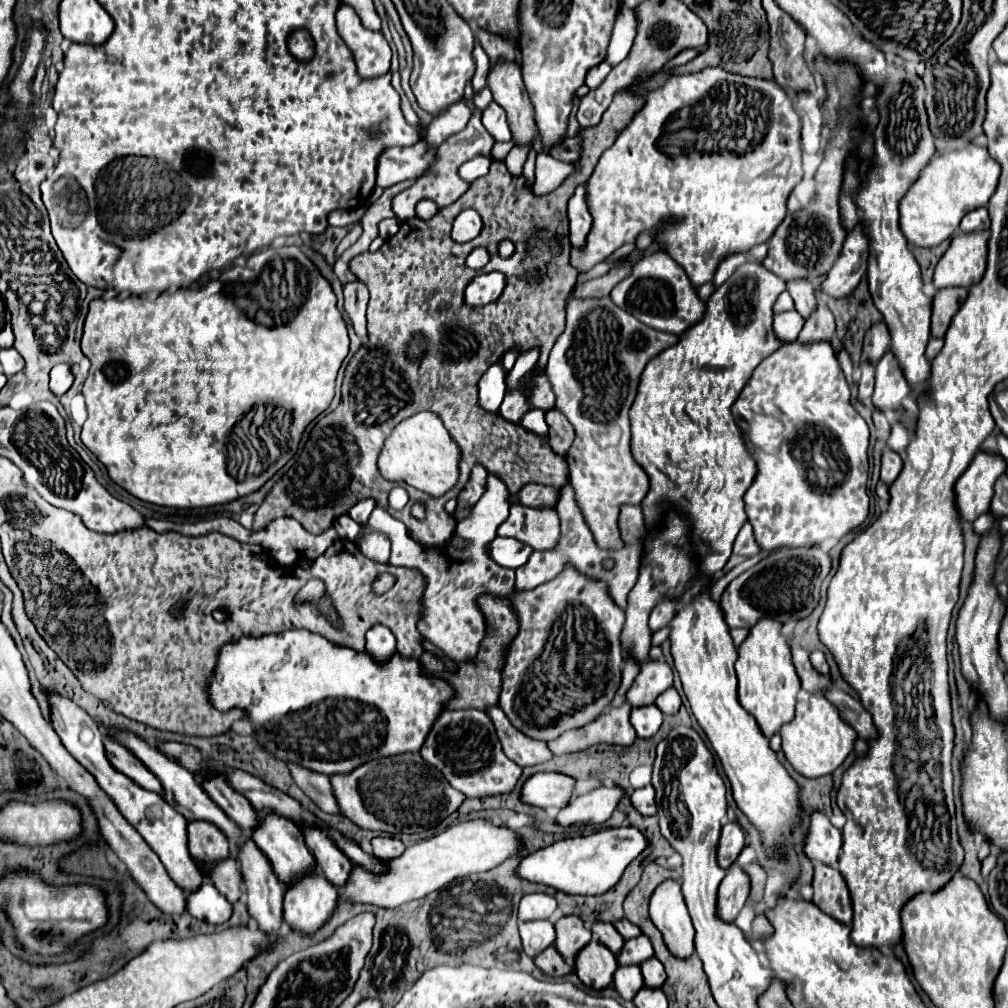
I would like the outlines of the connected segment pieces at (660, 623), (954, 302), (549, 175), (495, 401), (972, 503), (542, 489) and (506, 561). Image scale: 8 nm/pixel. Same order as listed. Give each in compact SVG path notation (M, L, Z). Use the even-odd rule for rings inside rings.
M658 602L650 614L650 620L648 620L648 626L652 632L668 626L668 620L672 620L674 612L678 610L678 604L676 602Z
M944 288L934 296L932 306L932 336L944 338L954 314L960 310L968 296L968 288Z
M544 152L536 156L536 182L534 182L534 194L544 196L556 190L570 174L575 170L571 162L560 162Z
M492 364L486 374L480 380L480 406L486 412L496 414L502 400L504 400L504 372L502 372L502 364Z
M978 452L966 472L954 484L954 504L960 522L974 522L980 514L988 512L994 494L994 482L1006 470L1002 456Z
M528 484L518 494L510 496L508 500L512 504L524 504L530 508L554 508L558 502L558 488L552 486L540 486L540 484Z
M496 538L492 544L490 544L490 554L492 558L500 564L500 566L506 566L506 568L520 568L522 564L528 562L530 554L532 554L532 548L514 540L514 538Z

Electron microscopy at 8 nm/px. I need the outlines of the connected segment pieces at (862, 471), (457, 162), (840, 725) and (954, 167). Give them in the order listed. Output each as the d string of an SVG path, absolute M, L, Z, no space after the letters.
M788 342L772 356L762 360L746 382L738 400L732 406L738 424L750 424L752 416L778 416L784 424L784 440L776 454L754 452L758 460L758 476L754 486L746 492L746 514L754 528L754 538L760 550L796 548L816 544L826 538L842 538L858 528L868 518L868 426L850 404L850 388L840 370L836 354L830 344L800 344Z
M475 108L470 122L466 124L466 128L464 128L462 132L450 136L446 142L442 142L442 144L438 146L438 150L436 150L436 162L432 162L432 166L428 168L428 172L422 174L410 188L406 188L406 190L402 190L400 194L394 196L392 208L394 208L394 214L396 214L398 220L406 222L406 220L414 218L414 216L416 216L416 204L418 204L420 200L424 200L424 198L434 200L438 208L446 208L448 204L456 202L456 200L470 188L470 184L464 182L464 180L458 176L458 168L460 168L466 160L474 158L476 154L486 154L486 156L490 156L490 152L492 152L492 160L504 160L506 156L508 156L508 152L512 150L514 142L496 142L496 140L486 132L486 128L482 126L481 117L482 111Z
M812 694L808 700L800 700L796 704L796 716L790 724L786 724L786 728L782 728L780 736L784 758L798 774L806 778L820 778L832 774L852 752L856 740L854 728L850 728L838 716L838 710L818 694Z
M976 144L934 156L900 202L900 228L906 240L914 246L942 244L960 226L964 214L988 204L996 192L998 176L1000 164L988 154L986 148Z

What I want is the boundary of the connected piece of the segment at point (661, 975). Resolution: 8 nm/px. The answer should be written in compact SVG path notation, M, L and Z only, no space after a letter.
M654 956L648 958L648 960L644 960L640 964L640 970L642 970L644 984L650 986L650 988L660 988L662 980L666 980L666 972L662 968L662 962L658 962Z

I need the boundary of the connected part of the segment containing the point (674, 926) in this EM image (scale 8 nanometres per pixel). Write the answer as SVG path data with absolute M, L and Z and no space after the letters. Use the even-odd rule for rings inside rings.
M668 880L656 888L650 900L650 918L662 932L668 950L676 958L686 960L696 954L694 926L678 882Z

